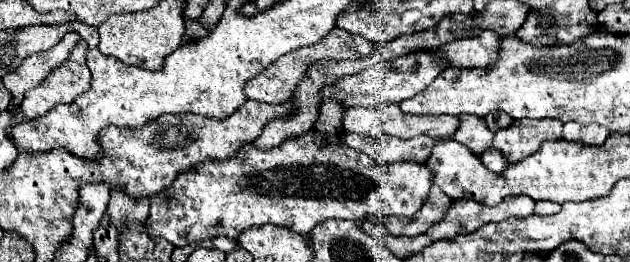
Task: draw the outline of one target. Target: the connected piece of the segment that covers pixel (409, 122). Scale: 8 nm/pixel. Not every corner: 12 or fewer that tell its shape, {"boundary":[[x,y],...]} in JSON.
{"boundary":[[396,105],[350,107],[344,131],[452,139],[454,115],[402,115]]}

